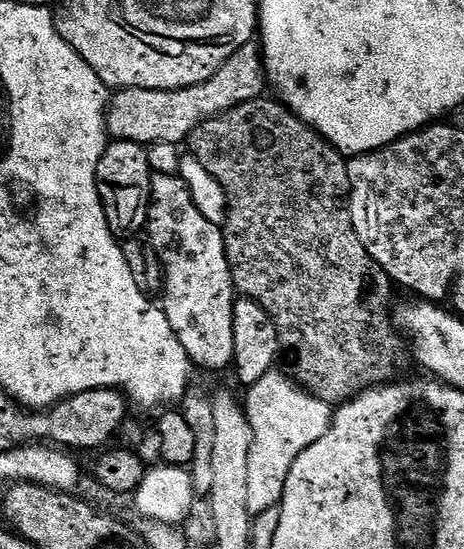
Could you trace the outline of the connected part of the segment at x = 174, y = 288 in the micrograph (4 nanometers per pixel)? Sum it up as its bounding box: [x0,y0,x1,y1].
[145,173,236,370]

